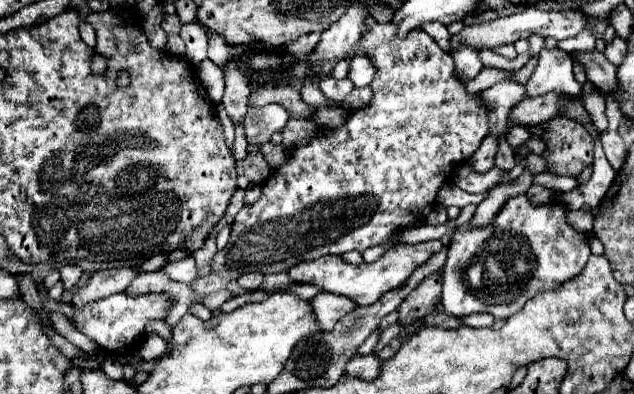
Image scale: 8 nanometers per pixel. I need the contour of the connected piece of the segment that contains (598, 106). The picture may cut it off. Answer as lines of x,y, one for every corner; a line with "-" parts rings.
586,82
586,88
584,88
584,108
588,110
594,126
604,132
608,122
606,122
606,100
604,100
604,94
602,92
596,92
596,88
592,84

